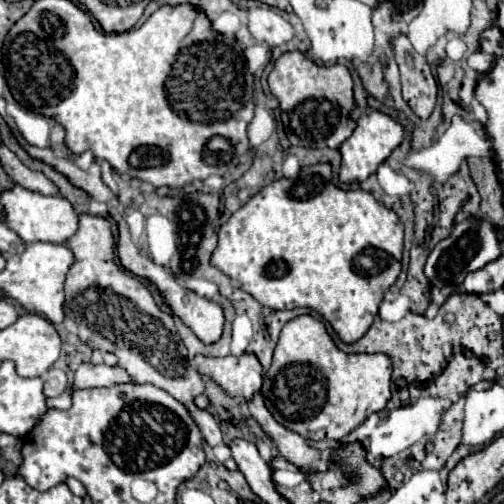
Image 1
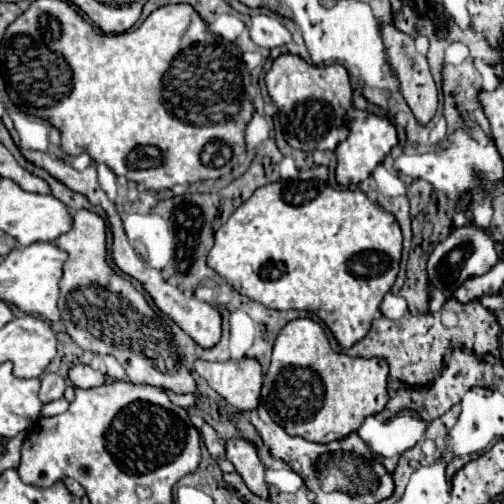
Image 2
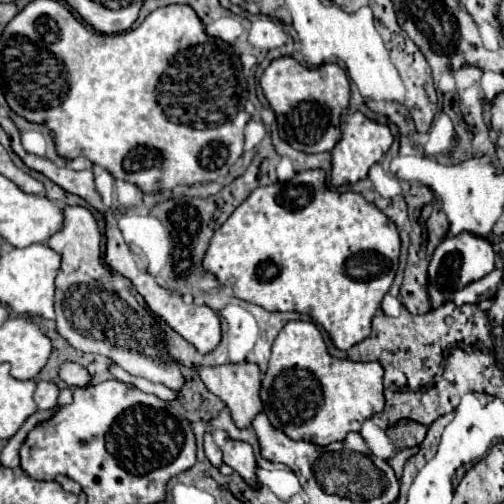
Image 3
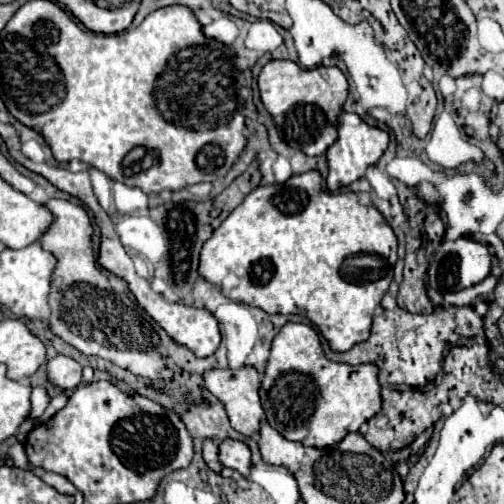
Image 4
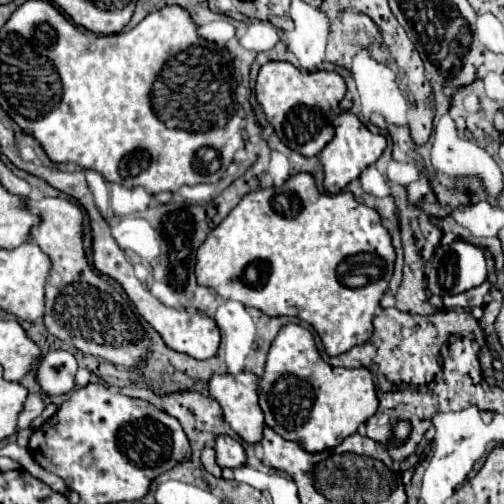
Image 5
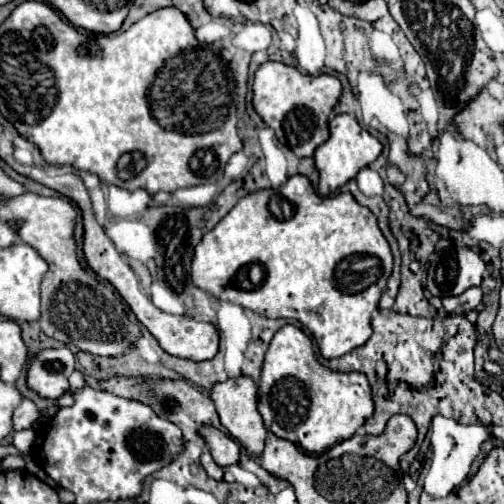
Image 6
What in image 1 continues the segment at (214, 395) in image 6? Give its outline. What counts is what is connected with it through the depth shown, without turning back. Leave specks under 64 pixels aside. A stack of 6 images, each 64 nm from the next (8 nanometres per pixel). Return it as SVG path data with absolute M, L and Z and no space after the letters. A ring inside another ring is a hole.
M254 354L244 356L196 356L194 364L200 374L210 376L216 384L220 384L228 394L238 396L240 400L252 398L254 392L262 386L262 366Z

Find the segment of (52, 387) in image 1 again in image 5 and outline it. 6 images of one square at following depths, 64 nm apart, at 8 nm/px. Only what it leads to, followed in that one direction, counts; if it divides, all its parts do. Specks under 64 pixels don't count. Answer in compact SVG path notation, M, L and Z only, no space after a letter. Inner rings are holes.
M30 394L30 396L26 398L24 410L20 412L20 418L18 418L18 426L20 426L20 428L30 428L32 420L34 420L36 416L40 416L40 414L42 414L44 406L46 406L46 404L44 404L44 400L42 400L38 394Z

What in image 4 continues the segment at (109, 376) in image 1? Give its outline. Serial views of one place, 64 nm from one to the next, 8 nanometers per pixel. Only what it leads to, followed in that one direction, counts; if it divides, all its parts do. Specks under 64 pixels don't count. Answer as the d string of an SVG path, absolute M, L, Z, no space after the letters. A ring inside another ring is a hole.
M56 356L48 360L48 378L62 390L74 390L78 384L82 384L82 368L70 356Z

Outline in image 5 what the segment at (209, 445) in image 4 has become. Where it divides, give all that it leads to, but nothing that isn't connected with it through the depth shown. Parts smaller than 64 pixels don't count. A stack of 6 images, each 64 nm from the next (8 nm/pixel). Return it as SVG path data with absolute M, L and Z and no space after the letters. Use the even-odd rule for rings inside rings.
M204 448L202 450L202 464L204 464L204 468L210 472L210 474L214 474L216 478L220 478L222 476L222 468L216 464L216 452L214 452L214 448Z

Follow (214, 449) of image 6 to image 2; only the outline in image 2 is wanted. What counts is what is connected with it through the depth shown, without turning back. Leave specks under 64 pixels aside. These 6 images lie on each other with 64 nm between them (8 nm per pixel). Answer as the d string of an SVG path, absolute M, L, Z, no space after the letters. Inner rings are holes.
M232 438L226 442L226 458L234 464L236 472L244 478L246 486L260 498L270 496L268 484L264 480L266 466L260 462L256 446L252 442L246 442L242 438Z

